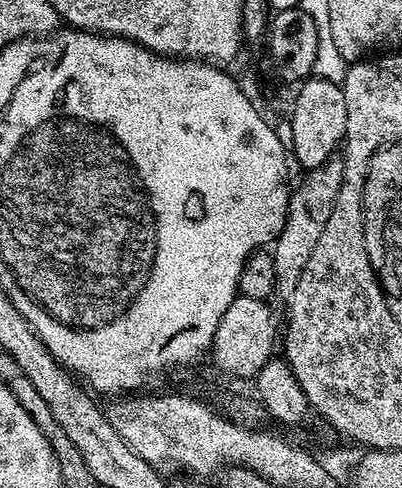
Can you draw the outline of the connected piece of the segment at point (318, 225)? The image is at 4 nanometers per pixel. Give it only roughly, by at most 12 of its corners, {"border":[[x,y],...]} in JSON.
{"border":[[329,159],[291,190],[274,282],[291,295],[344,182]]}

